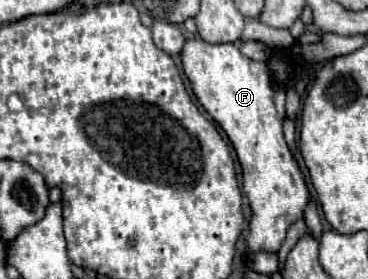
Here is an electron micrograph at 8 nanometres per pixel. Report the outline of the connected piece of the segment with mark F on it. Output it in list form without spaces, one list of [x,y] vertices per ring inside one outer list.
[[[195,36],[183,44],[181,66],[199,104],[225,130],[239,156],[243,168],[243,192],[247,194],[253,210],[253,220],[249,224],[251,232],[247,238],[249,250],[277,252],[285,240],[287,228],[297,218],[303,218],[309,190],[285,144],[283,124],[277,118],[265,62],[255,62],[243,56],[237,44],[209,44]]]

